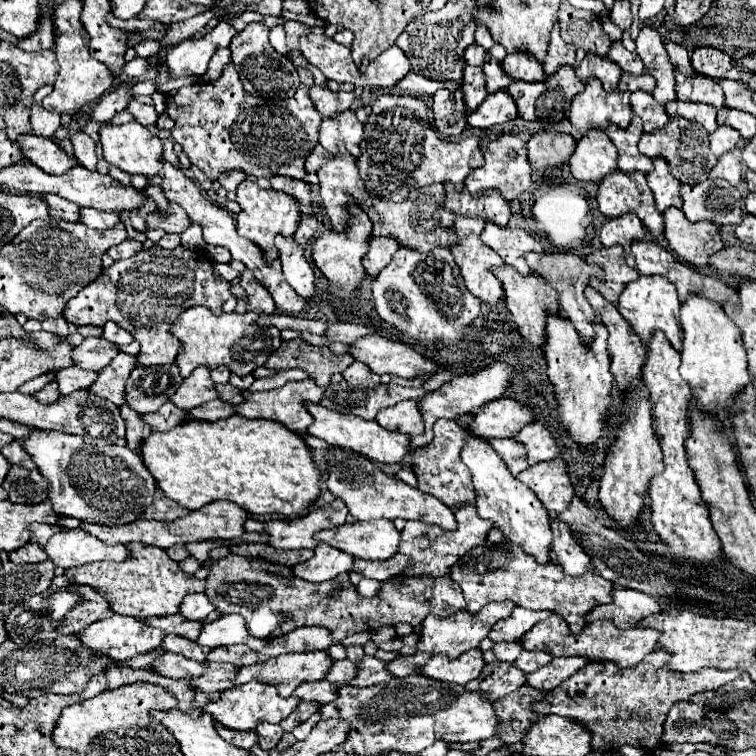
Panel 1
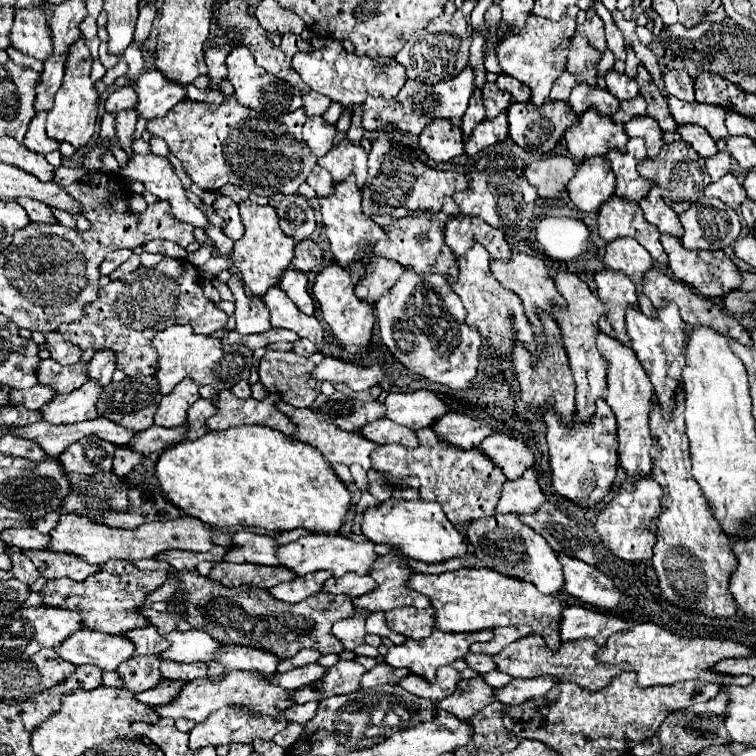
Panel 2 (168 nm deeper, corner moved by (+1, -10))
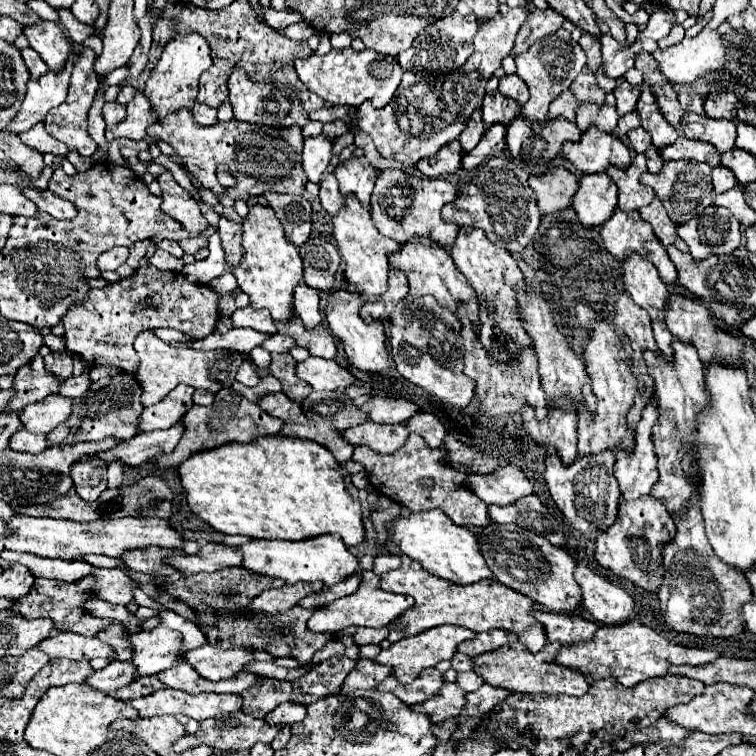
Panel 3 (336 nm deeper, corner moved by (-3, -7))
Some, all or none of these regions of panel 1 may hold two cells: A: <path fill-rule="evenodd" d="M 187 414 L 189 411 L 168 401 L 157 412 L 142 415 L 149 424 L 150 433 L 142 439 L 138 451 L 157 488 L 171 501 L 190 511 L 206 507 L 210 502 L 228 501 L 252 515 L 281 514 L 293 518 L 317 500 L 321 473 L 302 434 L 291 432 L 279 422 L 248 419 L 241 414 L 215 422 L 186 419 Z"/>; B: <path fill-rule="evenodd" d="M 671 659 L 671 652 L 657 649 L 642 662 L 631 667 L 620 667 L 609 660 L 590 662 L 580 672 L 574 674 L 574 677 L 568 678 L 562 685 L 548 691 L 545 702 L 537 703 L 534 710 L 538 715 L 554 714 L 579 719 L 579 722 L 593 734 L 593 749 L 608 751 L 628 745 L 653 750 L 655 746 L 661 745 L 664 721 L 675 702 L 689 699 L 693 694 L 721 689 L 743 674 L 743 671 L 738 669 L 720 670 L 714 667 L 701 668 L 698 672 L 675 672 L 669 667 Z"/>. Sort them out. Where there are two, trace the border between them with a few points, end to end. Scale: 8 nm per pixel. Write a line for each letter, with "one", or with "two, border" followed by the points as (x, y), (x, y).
A: two, border (185, 420), (167, 430), (150, 431)
B: one

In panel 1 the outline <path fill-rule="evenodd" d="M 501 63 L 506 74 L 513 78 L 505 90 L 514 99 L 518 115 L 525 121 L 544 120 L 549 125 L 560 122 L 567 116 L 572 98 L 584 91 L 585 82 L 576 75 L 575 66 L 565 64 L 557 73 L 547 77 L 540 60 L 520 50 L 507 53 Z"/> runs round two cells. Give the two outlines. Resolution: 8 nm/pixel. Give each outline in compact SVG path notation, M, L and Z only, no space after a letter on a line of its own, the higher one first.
M518 50L507 53L501 63L506 74L511 76L513 80L539 82L546 77L540 60L528 52Z
M565 64L558 68L557 73L545 77L539 82L513 80L506 91L514 99L518 107L518 115L525 121L544 120L549 125L556 124L567 116L572 98L584 91L585 82L576 75L575 66Z

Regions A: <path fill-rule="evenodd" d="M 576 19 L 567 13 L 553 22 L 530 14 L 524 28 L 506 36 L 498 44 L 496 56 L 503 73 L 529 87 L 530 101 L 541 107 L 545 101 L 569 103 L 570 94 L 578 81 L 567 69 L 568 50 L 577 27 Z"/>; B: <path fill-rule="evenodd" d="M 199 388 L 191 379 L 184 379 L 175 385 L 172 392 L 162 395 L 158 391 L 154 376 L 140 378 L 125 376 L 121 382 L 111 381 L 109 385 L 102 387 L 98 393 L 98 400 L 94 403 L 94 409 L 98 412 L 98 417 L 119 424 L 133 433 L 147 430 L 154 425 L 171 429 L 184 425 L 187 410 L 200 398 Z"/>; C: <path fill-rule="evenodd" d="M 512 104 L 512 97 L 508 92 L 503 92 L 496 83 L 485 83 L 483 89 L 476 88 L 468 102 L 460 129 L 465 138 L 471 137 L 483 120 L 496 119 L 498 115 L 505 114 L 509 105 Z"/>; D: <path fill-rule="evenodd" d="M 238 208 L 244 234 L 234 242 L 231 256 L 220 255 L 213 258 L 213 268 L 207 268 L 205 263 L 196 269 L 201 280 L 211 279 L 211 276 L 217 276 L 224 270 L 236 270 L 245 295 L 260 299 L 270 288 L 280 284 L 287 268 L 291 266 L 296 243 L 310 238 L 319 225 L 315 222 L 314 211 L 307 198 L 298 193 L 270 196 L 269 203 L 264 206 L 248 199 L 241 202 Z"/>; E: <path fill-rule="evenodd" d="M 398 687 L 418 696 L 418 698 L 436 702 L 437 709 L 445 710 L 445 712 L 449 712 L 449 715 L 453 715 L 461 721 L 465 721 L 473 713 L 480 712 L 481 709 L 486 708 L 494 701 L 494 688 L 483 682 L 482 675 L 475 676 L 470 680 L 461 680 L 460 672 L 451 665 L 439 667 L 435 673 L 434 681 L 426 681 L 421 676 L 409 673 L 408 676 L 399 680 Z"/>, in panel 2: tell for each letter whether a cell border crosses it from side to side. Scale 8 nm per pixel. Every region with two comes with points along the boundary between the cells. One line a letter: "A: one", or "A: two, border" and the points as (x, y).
A: two, border (565, 68), (550, 88), (547, 96), (548, 100)
B: two, border (163, 395), (153, 412), (154, 424)
C: two, border (482, 89), (481, 98), (486, 118)
D: two, border (269, 203), (276, 213), (280, 229), (296, 242)
E: two, border (461, 680), (451, 693), (436, 703)

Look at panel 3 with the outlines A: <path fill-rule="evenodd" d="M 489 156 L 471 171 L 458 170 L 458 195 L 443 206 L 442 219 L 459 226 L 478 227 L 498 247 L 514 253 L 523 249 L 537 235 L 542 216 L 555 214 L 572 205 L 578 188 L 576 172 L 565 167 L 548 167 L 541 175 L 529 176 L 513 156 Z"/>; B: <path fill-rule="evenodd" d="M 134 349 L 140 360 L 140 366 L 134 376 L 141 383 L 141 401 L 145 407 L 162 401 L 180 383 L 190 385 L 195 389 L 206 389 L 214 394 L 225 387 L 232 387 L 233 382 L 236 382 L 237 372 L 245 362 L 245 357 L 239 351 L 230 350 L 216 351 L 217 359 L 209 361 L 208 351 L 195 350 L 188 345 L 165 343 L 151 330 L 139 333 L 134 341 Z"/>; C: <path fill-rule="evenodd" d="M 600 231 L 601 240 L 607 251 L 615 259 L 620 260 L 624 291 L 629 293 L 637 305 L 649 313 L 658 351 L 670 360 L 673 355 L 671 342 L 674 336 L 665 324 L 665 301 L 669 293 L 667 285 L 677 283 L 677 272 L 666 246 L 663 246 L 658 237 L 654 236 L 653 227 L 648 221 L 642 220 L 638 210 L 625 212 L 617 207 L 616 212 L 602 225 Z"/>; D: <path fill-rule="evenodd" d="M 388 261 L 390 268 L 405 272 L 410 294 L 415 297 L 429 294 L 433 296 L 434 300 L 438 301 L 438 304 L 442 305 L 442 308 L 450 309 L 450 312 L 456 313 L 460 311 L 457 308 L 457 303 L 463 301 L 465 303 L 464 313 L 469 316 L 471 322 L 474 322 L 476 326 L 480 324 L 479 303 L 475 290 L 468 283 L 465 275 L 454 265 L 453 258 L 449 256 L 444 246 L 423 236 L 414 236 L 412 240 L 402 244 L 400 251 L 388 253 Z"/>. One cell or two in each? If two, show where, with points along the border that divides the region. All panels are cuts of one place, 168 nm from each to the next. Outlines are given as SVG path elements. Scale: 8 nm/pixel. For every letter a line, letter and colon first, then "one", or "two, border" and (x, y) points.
A: two, border (529, 176), (527, 179), (528, 186), (536, 197), (536, 205), (542, 215)
B: one
C: two, border (620, 260), (630, 252), (638, 252), (656, 268), (660, 278), (666, 285)
D: one

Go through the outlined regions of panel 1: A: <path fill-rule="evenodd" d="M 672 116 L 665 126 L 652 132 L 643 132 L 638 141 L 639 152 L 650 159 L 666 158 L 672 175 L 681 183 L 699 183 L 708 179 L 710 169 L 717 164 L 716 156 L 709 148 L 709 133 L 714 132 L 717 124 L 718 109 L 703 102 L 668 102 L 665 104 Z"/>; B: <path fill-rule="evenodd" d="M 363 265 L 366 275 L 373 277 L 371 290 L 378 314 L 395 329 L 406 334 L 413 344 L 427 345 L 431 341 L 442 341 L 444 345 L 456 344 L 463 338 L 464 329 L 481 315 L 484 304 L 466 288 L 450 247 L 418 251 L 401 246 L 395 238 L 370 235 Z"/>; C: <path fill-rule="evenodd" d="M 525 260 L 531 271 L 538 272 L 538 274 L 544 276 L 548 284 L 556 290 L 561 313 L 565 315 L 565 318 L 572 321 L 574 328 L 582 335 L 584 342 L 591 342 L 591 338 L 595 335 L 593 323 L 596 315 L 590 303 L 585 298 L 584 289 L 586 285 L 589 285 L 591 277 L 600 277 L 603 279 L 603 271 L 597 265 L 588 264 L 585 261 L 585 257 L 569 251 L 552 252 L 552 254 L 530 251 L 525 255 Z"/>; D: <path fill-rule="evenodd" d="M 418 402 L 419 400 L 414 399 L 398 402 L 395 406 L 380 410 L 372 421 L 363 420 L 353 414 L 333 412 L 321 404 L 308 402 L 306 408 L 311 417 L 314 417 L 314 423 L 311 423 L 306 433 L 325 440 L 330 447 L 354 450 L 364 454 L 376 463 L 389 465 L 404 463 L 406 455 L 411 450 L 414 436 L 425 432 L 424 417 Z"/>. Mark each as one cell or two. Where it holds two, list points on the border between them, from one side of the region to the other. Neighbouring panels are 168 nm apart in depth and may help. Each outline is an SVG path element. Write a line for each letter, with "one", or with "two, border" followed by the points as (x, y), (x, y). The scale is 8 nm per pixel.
A: two, border (676, 116), (682, 115), (688, 119), (695, 120), (709, 132)
B: two, border (400, 244), (387, 264), (373, 277)
C: one
D: two, border (375, 418), (384, 428), (407, 433), (412, 438)

